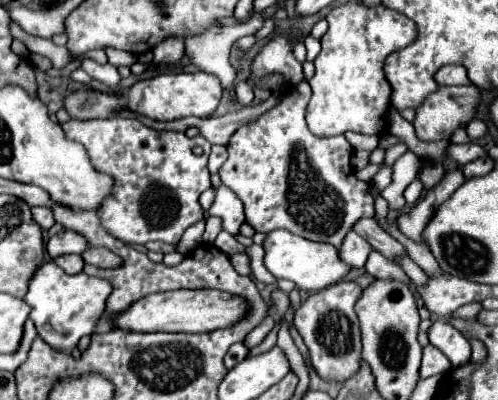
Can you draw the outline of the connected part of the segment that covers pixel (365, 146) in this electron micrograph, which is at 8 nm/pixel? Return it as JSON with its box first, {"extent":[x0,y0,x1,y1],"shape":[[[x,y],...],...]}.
{"extent":[345,132,379,152],"shape":[[[345,132],[345,138],[355,150],[369,150],[369,152],[377,148],[377,140],[379,140],[377,136],[361,136],[355,132]]]}

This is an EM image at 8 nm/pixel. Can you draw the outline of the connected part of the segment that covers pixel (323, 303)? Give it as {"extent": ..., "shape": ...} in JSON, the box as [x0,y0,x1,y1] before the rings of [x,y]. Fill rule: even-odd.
{"extent":[295,280,361,382],"shape":[[[351,280],[337,282],[309,296],[295,314],[295,326],[309,350],[311,366],[325,382],[345,382],[361,368],[361,330],[353,310],[361,292],[361,286]]]}

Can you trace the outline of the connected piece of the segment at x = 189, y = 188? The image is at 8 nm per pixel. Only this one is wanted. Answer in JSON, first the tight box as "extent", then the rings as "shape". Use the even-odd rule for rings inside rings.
{"extent":[63,118,211,244],"shape":[[[93,118],[93,120],[69,120],[63,124],[65,134],[81,142],[97,170],[111,174],[115,178],[115,188],[111,196],[105,198],[105,202],[99,208],[101,224],[119,240],[125,244],[147,244],[149,240],[161,240],[167,244],[175,244],[181,240],[183,232],[199,222],[205,214],[199,206],[199,194],[211,188],[211,178],[207,170],[207,156],[211,152],[211,144],[203,136],[187,138],[183,132],[157,132],[153,128],[147,128],[135,118]],[[193,148],[201,148],[203,152],[197,156]]]}

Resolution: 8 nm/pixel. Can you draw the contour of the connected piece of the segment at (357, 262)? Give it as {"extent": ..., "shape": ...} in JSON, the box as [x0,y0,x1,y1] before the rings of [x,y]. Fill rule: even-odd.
{"extent":[341,230,373,268],"shape":[[[351,230],[341,244],[341,258],[347,264],[351,264],[353,268],[363,268],[371,250],[373,250],[373,246],[363,236],[359,236],[357,232]]]}

